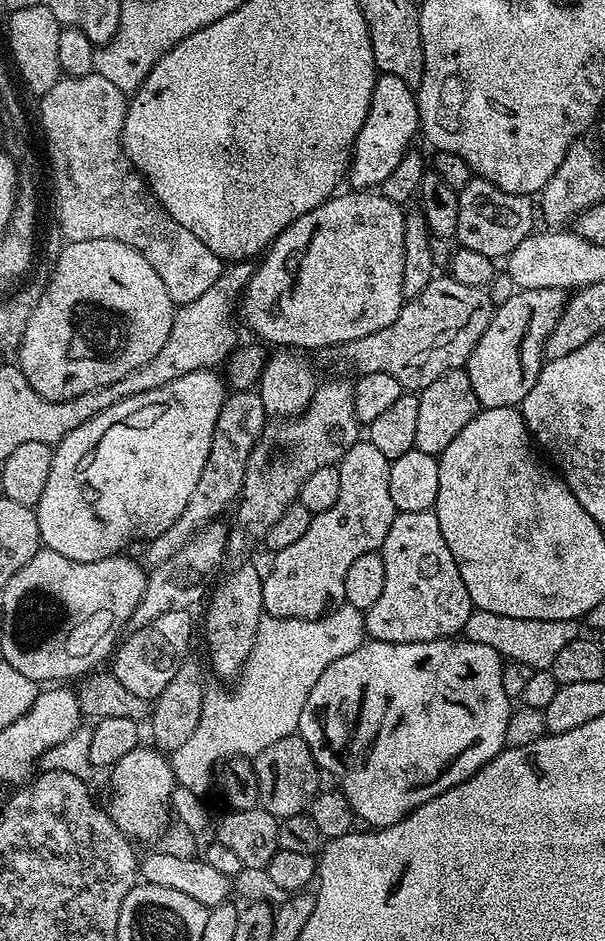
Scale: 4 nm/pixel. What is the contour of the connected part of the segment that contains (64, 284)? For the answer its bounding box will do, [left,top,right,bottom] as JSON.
[18,238,174,400]

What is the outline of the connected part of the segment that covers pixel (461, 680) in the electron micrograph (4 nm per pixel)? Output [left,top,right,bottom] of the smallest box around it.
[298,638,514,829]

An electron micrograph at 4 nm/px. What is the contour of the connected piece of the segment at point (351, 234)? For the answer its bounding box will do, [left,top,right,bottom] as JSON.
[238,190,406,350]

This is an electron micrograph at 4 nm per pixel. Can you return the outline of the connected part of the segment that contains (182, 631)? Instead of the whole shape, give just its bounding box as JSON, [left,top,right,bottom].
[110,610,193,702]

